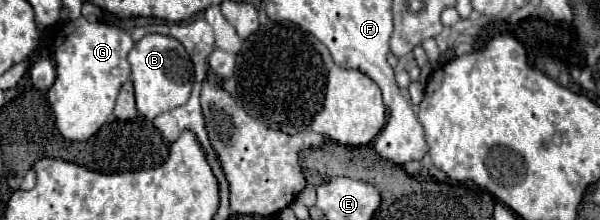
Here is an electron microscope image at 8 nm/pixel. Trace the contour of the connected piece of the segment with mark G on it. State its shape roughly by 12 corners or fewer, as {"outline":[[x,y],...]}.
{"outline":[[86,17],[54,43],[48,103],[86,141],[130,77],[130,33]]}

